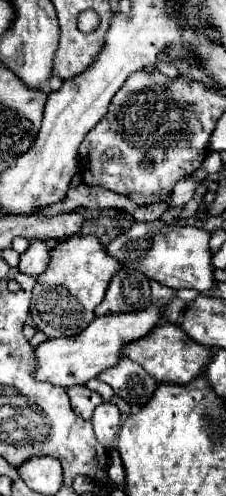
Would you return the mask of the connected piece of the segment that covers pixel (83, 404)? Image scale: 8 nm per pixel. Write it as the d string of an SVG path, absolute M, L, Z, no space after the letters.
M85 385L67 387L67 393L69 393L69 399L71 399L73 411L75 411L79 417L83 417L83 419L91 419L91 417L93 417L93 409L103 403L101 395L89 391Z

